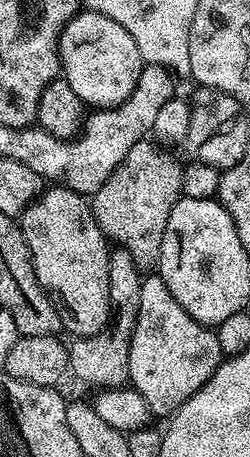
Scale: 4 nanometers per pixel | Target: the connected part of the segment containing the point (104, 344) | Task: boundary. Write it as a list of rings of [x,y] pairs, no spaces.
[[[119,248],[108,256],[108,322],[96,334],[76,338],[68,346],[68,368],[71,377],[93,386],[93,391],[119,390],[129,385],[130,340],[138,320],[138,299],[142,297],[144,278],[134,260]]]

